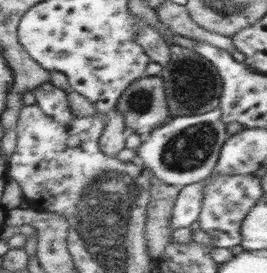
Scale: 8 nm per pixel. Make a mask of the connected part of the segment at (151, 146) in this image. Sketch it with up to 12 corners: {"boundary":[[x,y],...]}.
{"boundary":[[217,107],[172,118],[136,161],[168,185],[208,178],[230,137]]}

